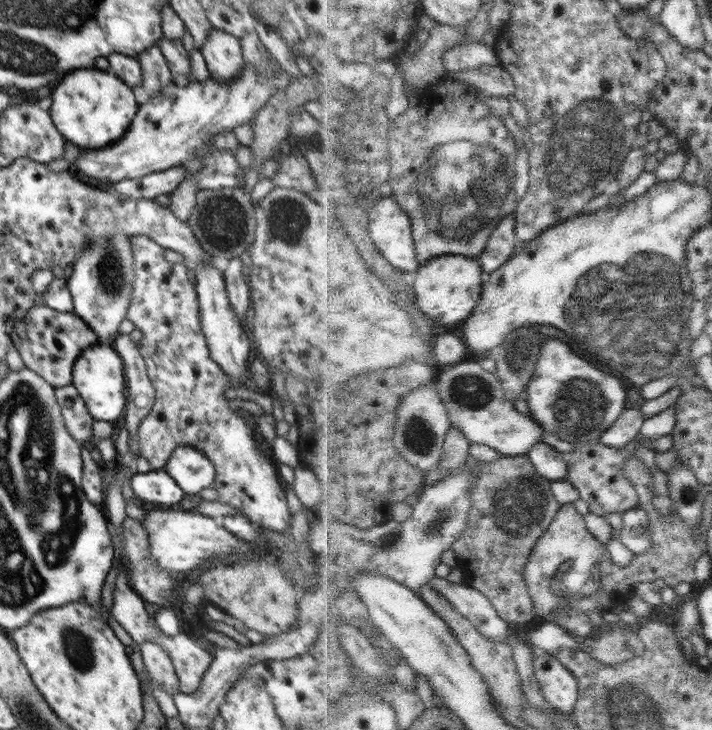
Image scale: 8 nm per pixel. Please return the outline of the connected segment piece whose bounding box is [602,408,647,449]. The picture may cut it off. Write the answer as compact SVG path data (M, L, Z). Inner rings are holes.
M630 408L603 434L602 442L614 447L624 448L629 446L636 436L643 432L647 418L641 409Z

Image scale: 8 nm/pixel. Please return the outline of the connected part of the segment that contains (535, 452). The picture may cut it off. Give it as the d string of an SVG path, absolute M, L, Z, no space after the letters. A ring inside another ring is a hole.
M544 441L539 442L531 451L530 457L540 474L550 478L550 481L568 479L568 461L565 459L565 454L556 450L554 446Z

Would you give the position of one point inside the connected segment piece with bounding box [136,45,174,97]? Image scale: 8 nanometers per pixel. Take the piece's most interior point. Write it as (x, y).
(156, 74)

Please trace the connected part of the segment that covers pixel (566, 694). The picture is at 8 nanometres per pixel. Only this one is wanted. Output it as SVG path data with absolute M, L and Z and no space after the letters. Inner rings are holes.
M539 651L535 658L535 667L550 709L564 714L575 713L580 698L580 684L559 655Z

